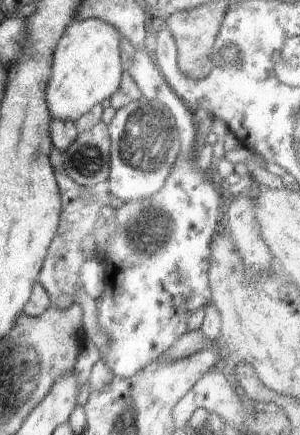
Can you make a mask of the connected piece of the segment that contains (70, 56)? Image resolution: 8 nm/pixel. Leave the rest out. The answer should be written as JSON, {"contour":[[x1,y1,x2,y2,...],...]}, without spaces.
{"contour":[[85,19,85,21,73,21,63,33,54,52,52,75,47,83,47,106,51,105,53,117,67,117,76,119,79,115,89,112,104,99,111,98,111,95,120,87,123,73,120,32,108,22,101,19]]}

